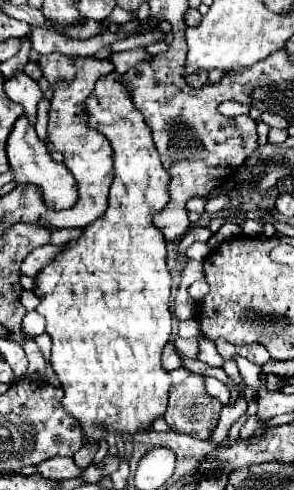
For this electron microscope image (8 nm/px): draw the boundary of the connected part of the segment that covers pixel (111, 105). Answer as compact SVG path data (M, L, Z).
M144 46L126 52L112 52L108 56L114 64L114 72L99 78L94 92L85 103L88 128L102 132L114 150L114 180L110 186L108 208L102 218L82 228L80 238L66 242L62 252L36 274L34 292L42 300L36 312L46 318L46 334L52 340L50 362L64 390L62 406L80 422L84 438L90 442L104 440L104 434L100 432L102 428L120 430L122 434L148 430L152 420L166 412L168 402L166 396L170 378L160 364L160 356L172 332L172 314L168 310L172 276L166 264L166 242L154 226L154 214L158 214L158 210L162 210L170 200L170 174L164 170L164 164L154 148L150 128L146 126L142 114L134 108L126 84L116 80L146 58L148 52Z

